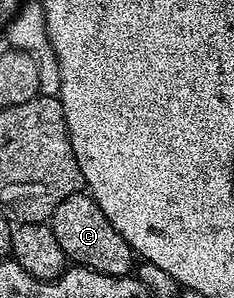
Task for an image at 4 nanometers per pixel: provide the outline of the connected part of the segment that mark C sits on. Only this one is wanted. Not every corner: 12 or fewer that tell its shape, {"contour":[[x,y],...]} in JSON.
{"contour":[[92,195],[48,224],[70,264],[128,276],[135,252]]}

